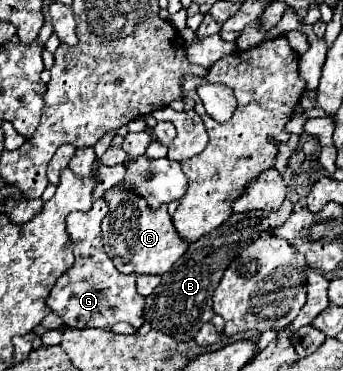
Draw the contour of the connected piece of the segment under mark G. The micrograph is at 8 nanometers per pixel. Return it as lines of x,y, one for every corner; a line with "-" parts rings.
97,199
89,213
71,213
67,217
67,231
73,241
75,263
55,283
47,297
47,305
55,311
67,327
109,327
125,321
135,329
143,325
143,297
135,289
135,273
123,275
111,263
111,257
103,251
101,219
107,215
107,201

